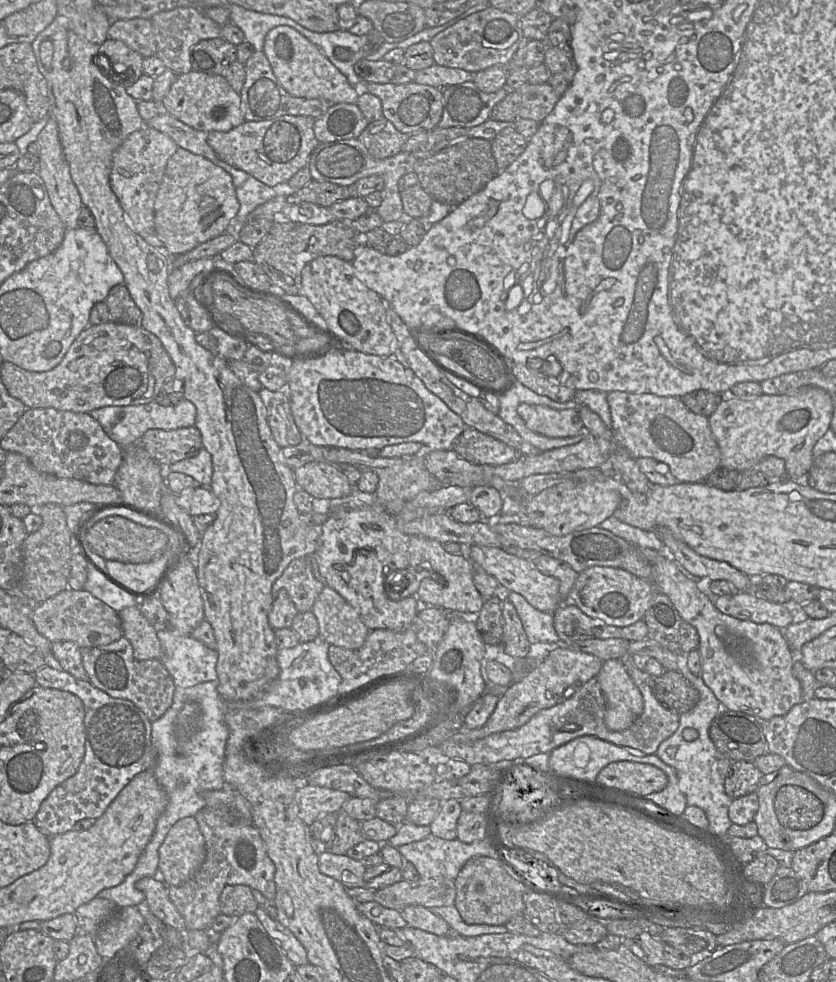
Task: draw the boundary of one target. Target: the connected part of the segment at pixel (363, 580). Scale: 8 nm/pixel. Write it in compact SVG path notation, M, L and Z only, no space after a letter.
M370 506L370 507L359 507L359 508L336 508L331 511L327 516L326 520L320 526L320 538L317 550L313 554L314 559L317 562L318 569L321 576L326 580L326 585L339 593L359 614L361 620L370 629L390 629L394 631L403 631L409 628L420 610L420 602L418 601L416 595L406 597L399 601L394 601L385 592L384 589L384 579L385 576L395 570L402 570L409 567L408 558L408 545L409 545L409 535L405 534L398 528L398 522L394 515L388 513L382 506Z

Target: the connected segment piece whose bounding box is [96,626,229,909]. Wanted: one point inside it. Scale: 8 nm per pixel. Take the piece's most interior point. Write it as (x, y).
(185, 770)

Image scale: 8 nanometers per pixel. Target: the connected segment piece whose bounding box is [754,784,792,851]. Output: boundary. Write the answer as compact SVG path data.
M766 784L758 787L756 792L759 808L755 814L754 822L758 828L758 835L765 841L768 848L792 851L784 839L783 826L780 824L774 810L774 799L778 792L776 790L773 795L776 789L773 787L774 785Z

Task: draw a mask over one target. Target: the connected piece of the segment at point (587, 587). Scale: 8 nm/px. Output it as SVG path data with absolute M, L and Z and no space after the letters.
M593 566L578 574L569 592L569 601L591 618L600 619L607 625L625 627L643 619L656 591L651 581L626 570Z

